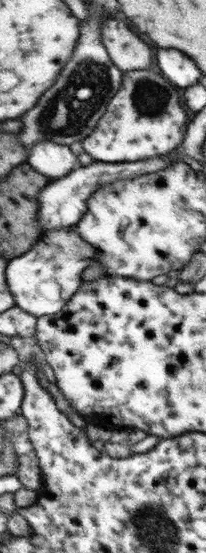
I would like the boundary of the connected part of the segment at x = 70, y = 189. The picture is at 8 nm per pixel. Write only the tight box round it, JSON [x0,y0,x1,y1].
[39,157,179,233]

